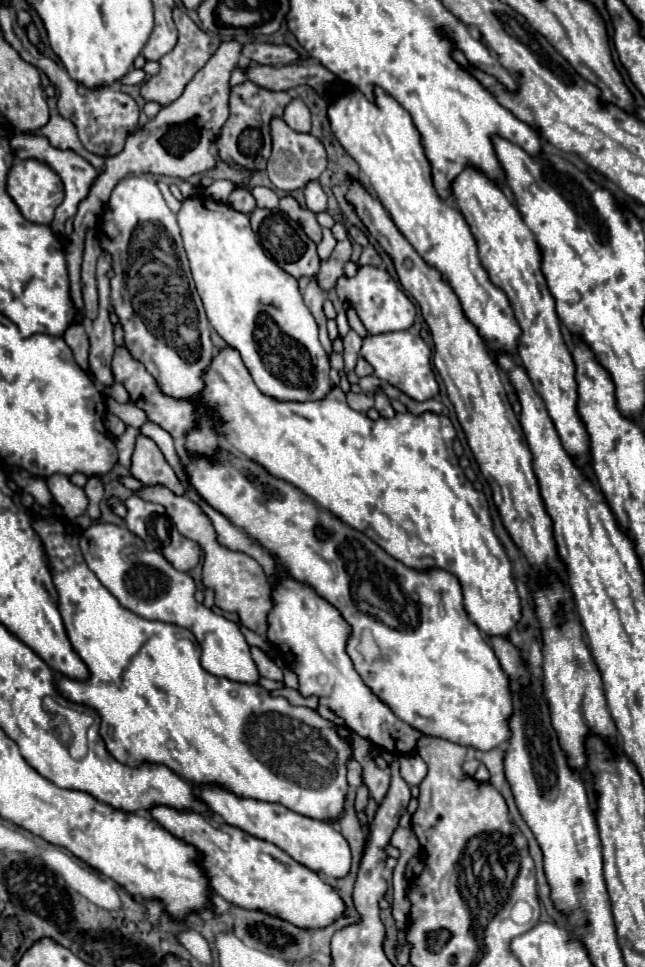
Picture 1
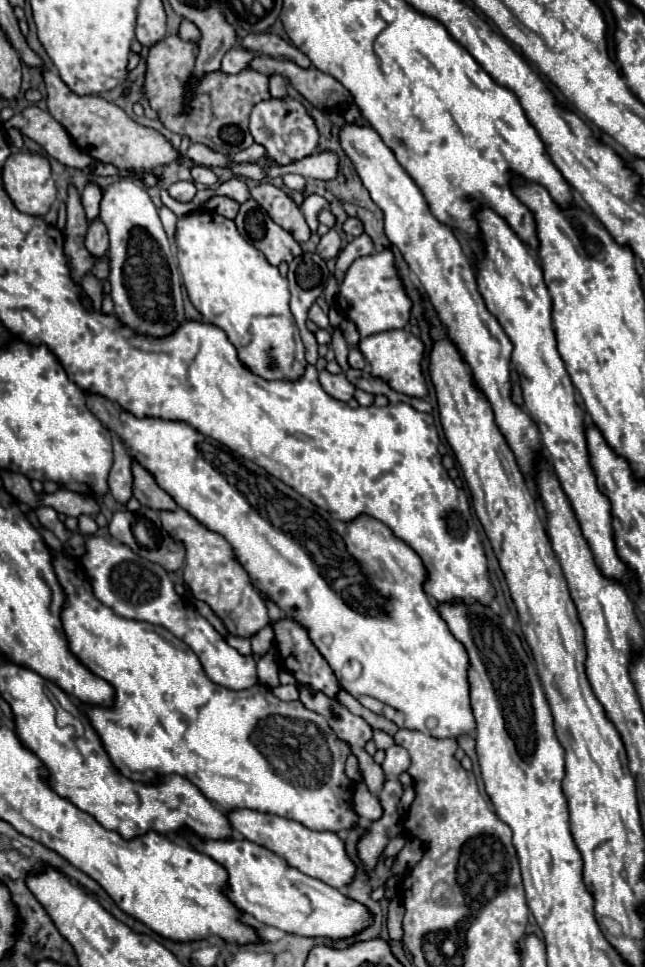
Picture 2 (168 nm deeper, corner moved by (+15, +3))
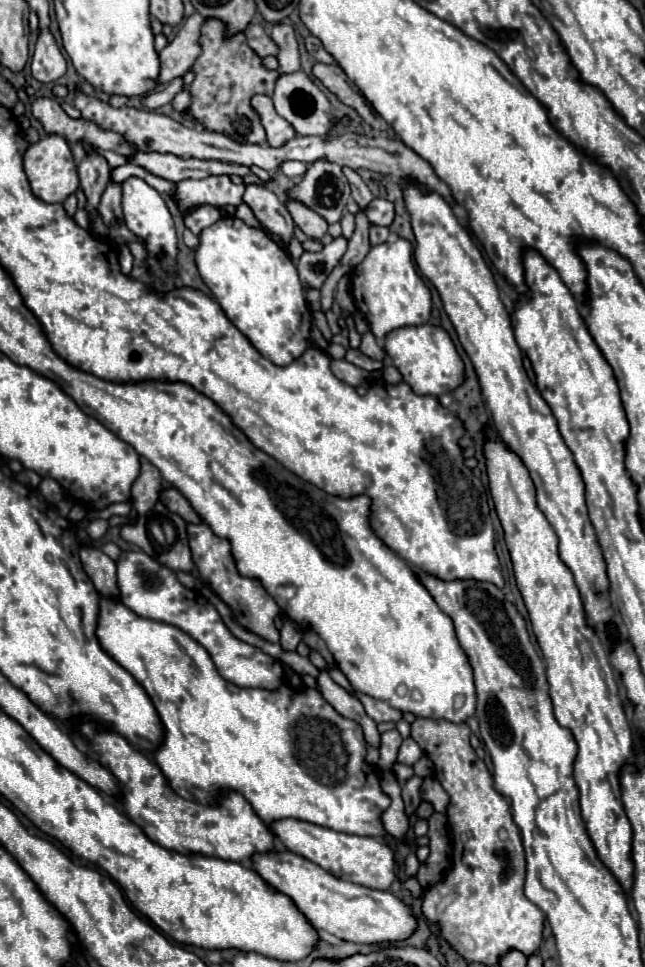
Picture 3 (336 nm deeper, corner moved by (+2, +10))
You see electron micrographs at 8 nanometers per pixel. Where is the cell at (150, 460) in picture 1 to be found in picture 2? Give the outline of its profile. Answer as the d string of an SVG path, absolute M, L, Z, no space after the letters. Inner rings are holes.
M133 461L131 465L131 473L133 473L133 497L145 505L145 507L151 507L151 509L177 509L177 503L173 501L173 497L169 493L165 493L155 477L145 469L141 467L137 461Z

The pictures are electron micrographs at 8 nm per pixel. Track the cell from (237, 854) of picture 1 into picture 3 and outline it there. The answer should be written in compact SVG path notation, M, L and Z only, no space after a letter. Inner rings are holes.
M282 850L256 854L252 862L256 872L270 886L294 900L294 904L300 908L300 912L308 918L308 922L314 928L326 930L342 940L358 944L388 944L410 938L418 928L412 908L404 904L400 898L396 898L392 892L372 890L360 884L340 880L322 870L318 864L294 852Z

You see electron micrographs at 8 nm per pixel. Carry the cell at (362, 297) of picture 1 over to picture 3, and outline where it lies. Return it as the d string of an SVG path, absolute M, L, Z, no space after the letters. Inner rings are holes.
M404 238L372 246L366 258L352 272L352 298L366 318L372 334L382 340L396 328L426 324L432 310L432 296L412 262L412 244Z

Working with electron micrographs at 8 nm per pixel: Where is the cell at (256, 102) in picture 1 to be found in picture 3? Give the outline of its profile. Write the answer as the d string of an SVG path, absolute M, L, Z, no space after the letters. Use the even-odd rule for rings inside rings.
M210 18L204 22L200 44L202 44L202 54L192 66L192 70L196 72L196 78L190 84L192 104L182 114L182 118L198 120L202 126L206 126L212 132L228 134L234 142L266 144L266 132L260 124L260 118L250 108L250 98L254 94L270 96L274 92L274 82L278 78L278 72L266 70L262 66L260 56L246 44L244 32L226 36L226 24L222 20ZM220 88L230 90L230 100L226 104L216 102L216 92Z

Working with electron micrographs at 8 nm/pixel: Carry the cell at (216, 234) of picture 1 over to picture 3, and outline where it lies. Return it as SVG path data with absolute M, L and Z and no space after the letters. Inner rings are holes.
M236 216L220 218L202 230L200 246L196 248L196 264L228 320L264 358L286 366L308 348L312 312L298 270L288 254L262 234L262 230L246 226Z

